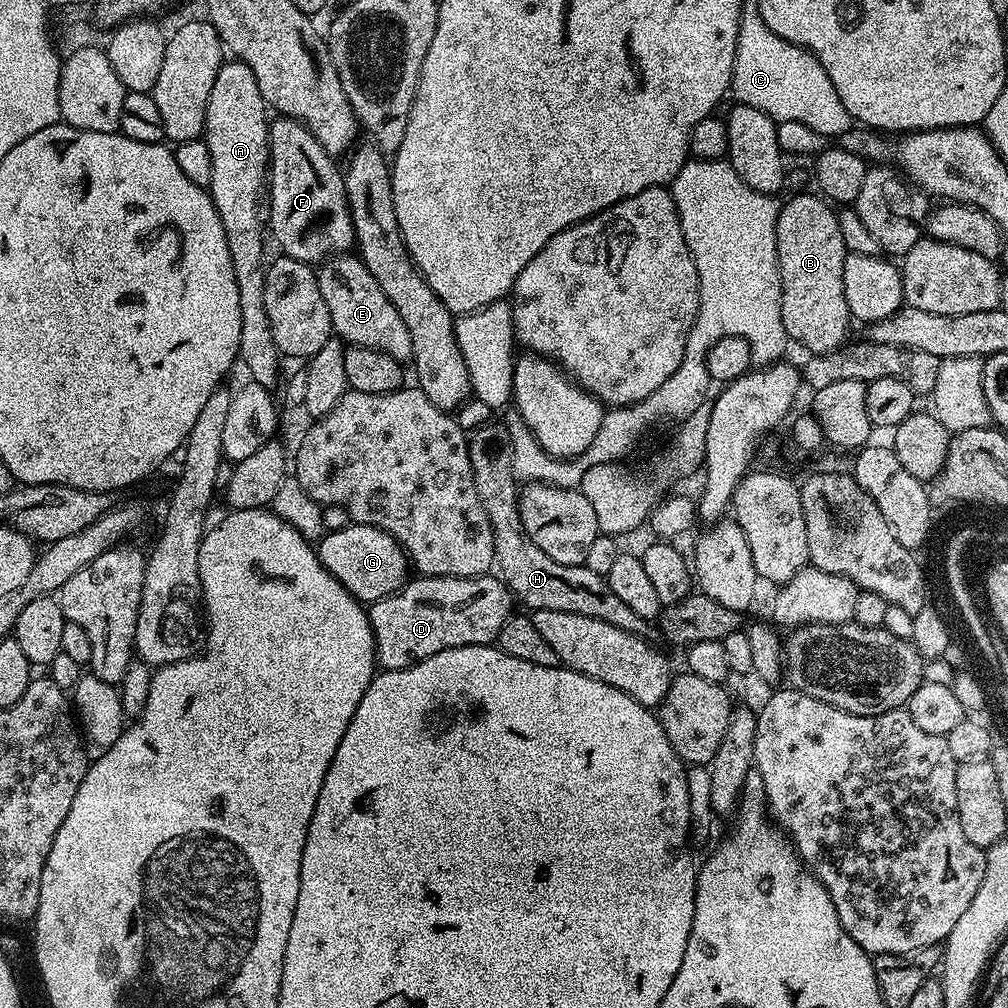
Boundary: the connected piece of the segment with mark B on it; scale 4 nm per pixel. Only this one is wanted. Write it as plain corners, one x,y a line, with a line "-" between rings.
793,195
788,201
785,199
778,214
776,249
780,267
782,326
786,326
789,341
796,343
797,340
806,353
831,353
845,347
849,339
850,317
846,289
842,286
846,253
836,212
828,209
829,205
819,195
810,195

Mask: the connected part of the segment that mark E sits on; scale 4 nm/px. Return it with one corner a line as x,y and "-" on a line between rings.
337,254
321,263
316,272
318,290
326,301
326,310
330,310
332,331
345,345
358,348
373,348
390,354
390,358
401,362
412,359
410,330
402,322
402,314
394,310
394,302
382,294
382,286
366,270
356,254

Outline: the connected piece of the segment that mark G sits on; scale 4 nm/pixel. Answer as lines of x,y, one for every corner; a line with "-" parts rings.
348,522
345,528
325,531
318,541
318,551
322,566
326,566
326,570
346,586
348,593
361,602
382,600
410,579
408,553
386,530
373,524

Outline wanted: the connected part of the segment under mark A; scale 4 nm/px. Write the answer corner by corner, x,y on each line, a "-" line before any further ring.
239,58
229,59
220,65
218,78
214,78
214,90
210,90
210,102
206,106
206,122
202,138
214,162
214,178
210,195
222,218
222,230
226,230
226,246
230,246
230,258
234,262
234,278
238,282
238,302
242,310
242,338
238,360
241,365
244,363
245,370
252,375
249,376
251,383
272,390
280,380
282,354
274,342
274,334
270,330
270,317
266,315
264,305
266,220
262,215
262,204
260,208
260,199
263,196
265,199
266,181
270,176
270,112
258,90
254,70
250,70
250,66
246,66

